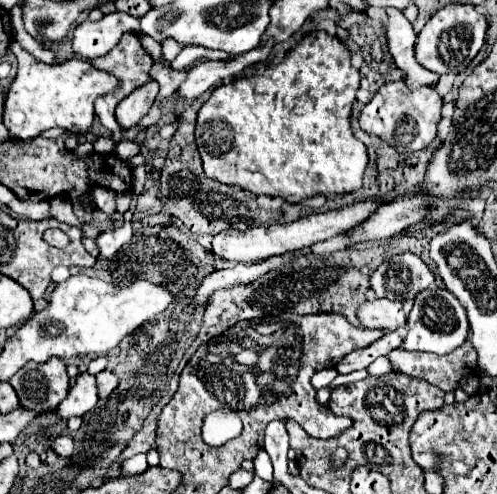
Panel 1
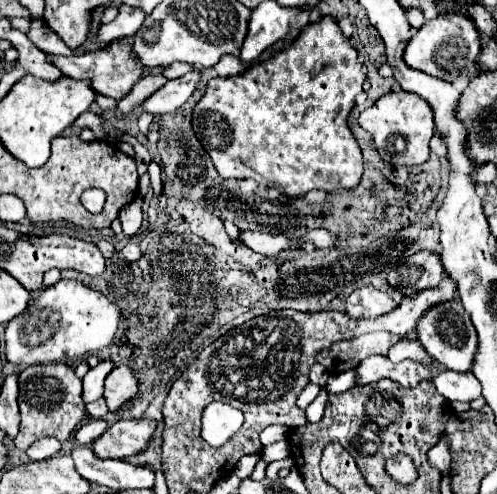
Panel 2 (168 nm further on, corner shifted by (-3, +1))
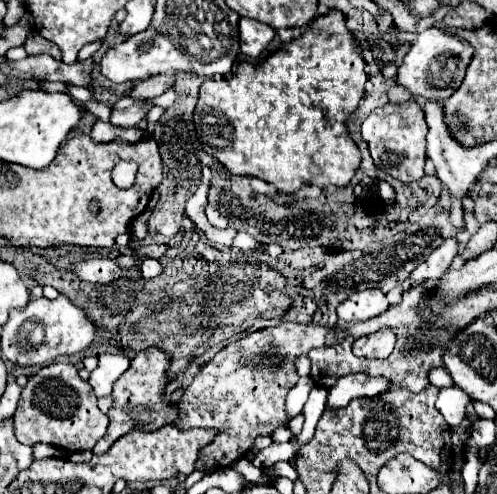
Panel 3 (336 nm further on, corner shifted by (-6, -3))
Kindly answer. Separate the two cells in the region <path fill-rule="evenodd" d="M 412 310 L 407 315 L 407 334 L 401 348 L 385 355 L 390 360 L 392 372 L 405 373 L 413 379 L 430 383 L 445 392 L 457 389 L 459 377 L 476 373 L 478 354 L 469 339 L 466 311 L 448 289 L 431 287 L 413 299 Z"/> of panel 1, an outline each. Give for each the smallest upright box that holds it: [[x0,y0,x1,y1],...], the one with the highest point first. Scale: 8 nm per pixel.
[[401,287,469,356],[385,338,478,392]]

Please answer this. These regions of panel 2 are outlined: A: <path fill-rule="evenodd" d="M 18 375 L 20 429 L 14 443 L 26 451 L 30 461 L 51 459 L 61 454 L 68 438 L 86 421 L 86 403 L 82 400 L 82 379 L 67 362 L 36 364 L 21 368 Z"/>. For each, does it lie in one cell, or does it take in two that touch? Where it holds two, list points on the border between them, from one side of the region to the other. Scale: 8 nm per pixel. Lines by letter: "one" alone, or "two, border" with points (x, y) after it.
A: two, border (64, 444), (56, 437), (43, 437), (37, 439), (26, 451)

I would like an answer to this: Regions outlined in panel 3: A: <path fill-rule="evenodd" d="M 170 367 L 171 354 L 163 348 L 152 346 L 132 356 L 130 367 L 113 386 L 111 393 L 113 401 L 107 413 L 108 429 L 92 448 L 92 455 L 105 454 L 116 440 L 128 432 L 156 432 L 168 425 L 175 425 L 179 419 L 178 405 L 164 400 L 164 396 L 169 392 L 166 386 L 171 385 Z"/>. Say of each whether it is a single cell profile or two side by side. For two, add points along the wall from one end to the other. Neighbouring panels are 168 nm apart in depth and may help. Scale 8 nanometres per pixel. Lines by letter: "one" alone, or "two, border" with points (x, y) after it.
A: one

